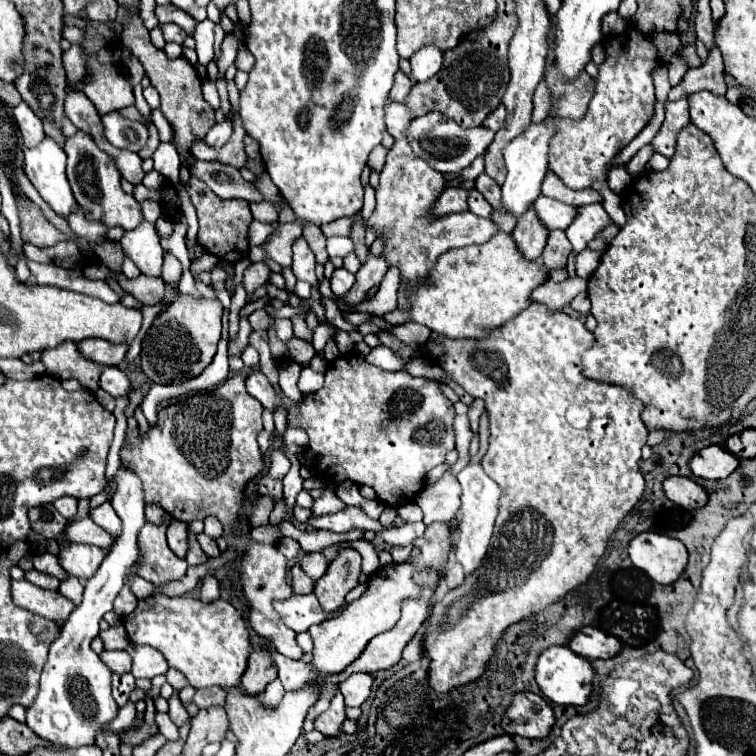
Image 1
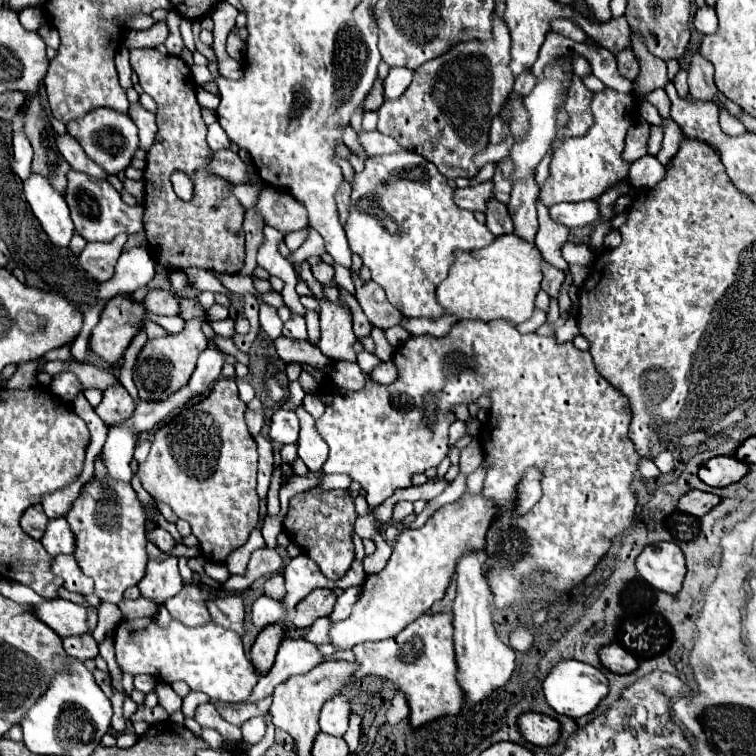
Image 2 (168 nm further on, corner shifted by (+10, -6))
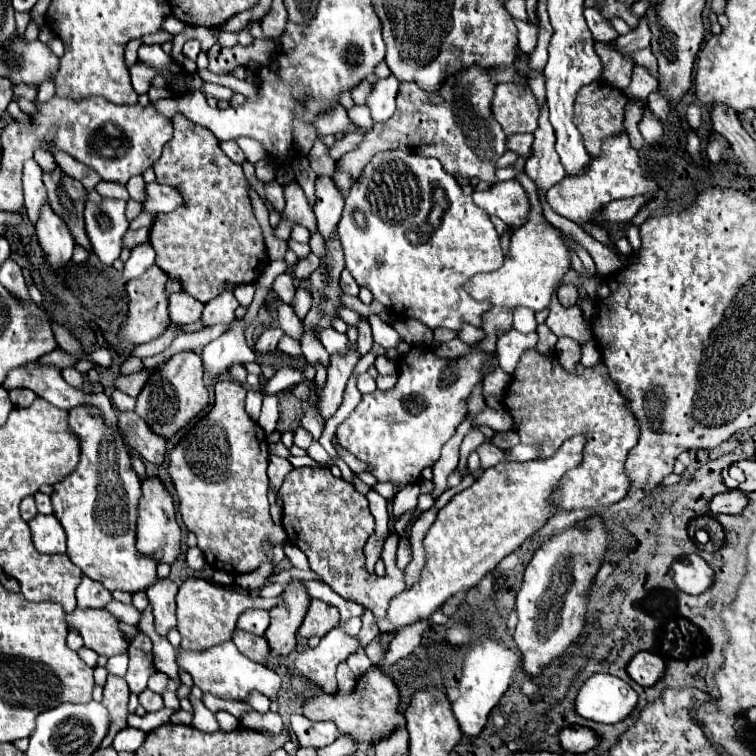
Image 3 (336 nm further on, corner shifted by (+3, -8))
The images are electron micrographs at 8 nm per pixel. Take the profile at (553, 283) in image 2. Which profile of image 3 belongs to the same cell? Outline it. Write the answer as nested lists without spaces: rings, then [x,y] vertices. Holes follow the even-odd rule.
[[[559,290],[559,292],[557,292],[557,298],[559,298],[561,306],[569,308],[569,306],[575,306],[575,304],[577,304],[579,292],[577,292],[577,290]]]

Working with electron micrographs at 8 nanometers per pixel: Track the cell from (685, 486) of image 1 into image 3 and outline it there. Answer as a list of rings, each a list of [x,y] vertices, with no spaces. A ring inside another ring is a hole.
[[[729,490],[729,492],[717,494],[711,500],[709,508],[715,514],[739,514],[747,506],[747,502],[749,502],[749,498],[745,496],[745,492],[741,492],[741,490]]]

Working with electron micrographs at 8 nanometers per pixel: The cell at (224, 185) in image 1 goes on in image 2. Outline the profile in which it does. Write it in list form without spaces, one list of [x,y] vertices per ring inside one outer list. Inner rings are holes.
[[[234,184],[232,194],[240,200],[240,204],[244,208],[252,208],[256,204],[256,200],[258,200],[258,188],[250,186],[250,184]]]

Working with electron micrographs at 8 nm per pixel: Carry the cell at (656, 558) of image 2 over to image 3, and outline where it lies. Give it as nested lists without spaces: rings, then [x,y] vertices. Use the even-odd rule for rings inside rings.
[[[691,554],[673,564],[673,580],[679,590],[687,594],[701,594],[709,590],[713,586],[713,578],[715,574],[711,566],[699,554]]]

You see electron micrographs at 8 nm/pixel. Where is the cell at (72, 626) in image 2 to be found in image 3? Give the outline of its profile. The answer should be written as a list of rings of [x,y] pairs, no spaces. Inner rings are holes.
[[[75,608],[73,614],[67,614],[67,622],[79,628],[85,646],[95,650],[99,656],[125,654],[129,642],[119,628],[119,620],[109,610],[81,610]]]

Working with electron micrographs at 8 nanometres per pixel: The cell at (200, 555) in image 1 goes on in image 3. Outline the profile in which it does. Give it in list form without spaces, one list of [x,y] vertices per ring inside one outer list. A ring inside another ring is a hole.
[[[235,630],[233,642],[243,656],[247,656],[249,660],[253,660],[257,664],[265,664],[271,654],[271,648],[269,648],[269,642],[265,636],[255,636],[255,634],[249,634],[243,630]]]

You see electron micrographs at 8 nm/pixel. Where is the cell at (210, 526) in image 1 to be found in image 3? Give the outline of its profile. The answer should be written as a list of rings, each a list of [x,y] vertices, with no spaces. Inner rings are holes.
[[[189,548],[187,552],[187,564],[193,568],[193,570],[201,570],[205,566],[205,558],[203,558],[203,552],[199,548]]]

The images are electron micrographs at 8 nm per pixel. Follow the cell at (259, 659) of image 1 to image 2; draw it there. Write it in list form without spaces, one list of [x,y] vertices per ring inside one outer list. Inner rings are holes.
[[[280,622],[264,628],[258,634],[254,646],[250,648],[250,662],[252,662],[258,676],[266,676],[268,670],[272,668],[274,656],[278,652],[278,644],[282,640],[282,628],[284,626]]]

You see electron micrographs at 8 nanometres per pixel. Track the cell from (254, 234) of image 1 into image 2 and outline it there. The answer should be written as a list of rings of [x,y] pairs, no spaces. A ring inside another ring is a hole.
[[[305,228],[300,231],[290,232],[286,234],[283,240],[286,246],[293,252],[298,249],[298,247],[300,247],[301,244],[306,240],[307,235],[308,230]]]

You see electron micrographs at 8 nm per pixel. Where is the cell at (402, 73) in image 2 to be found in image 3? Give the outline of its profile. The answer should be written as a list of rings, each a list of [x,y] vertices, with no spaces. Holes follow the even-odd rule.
[[[389,76],[385,80],[377,80],[367,96],[367,108],[371,110],[373,122],[385,122],[395,112],[395,96],[399,90],[399,80]]]

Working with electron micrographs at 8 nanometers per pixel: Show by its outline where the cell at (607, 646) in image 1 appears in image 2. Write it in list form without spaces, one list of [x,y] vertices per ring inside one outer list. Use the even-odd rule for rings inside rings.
[[[618,644],[602,646],[598,652],[598,658],[600,658],[600,664],[604,668],[608,668],[610,672],[616,672],[616,674],[628,674],[634,668],[638,668],[636,658]]]

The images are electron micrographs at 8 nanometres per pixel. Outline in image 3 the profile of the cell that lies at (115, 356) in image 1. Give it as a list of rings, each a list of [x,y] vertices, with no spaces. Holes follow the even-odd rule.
[[[151,266],[151,270],[147,270],[147,274],[143,274],[143,278],[135,278],[135,280],[127,282],[129,316],[127,316],[127,320],[123,324],[123,332],[121,332],[123,342],[131,342],[135,346],[145,344],[145,342],[159,338],[167,330],[167,326],[171,324],[169,310],[167,310],[167,292],[165,292],[167,280],[169,280],[169,276],[159,266]]]

